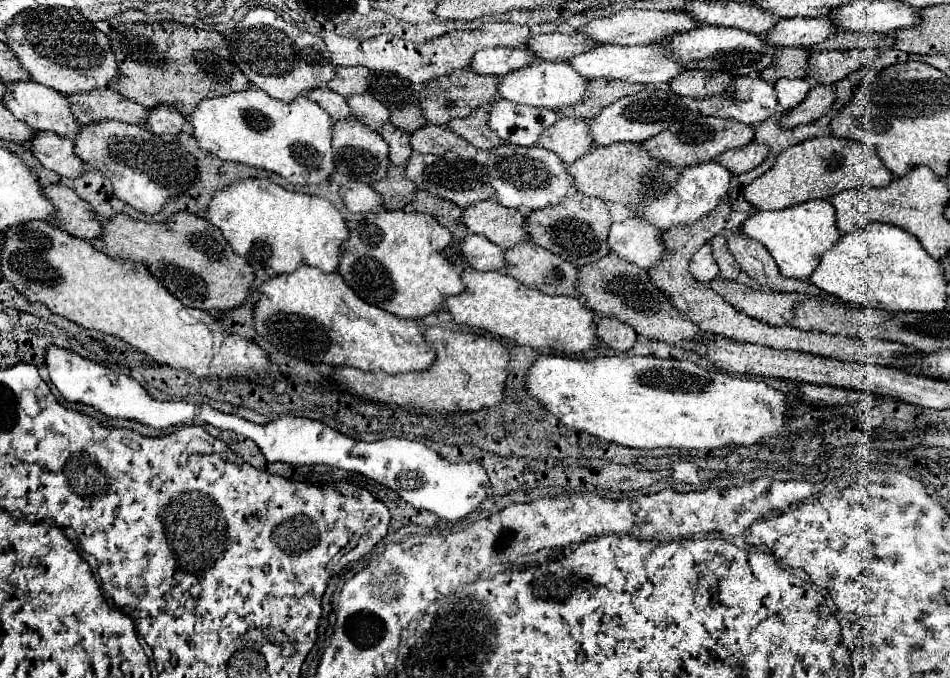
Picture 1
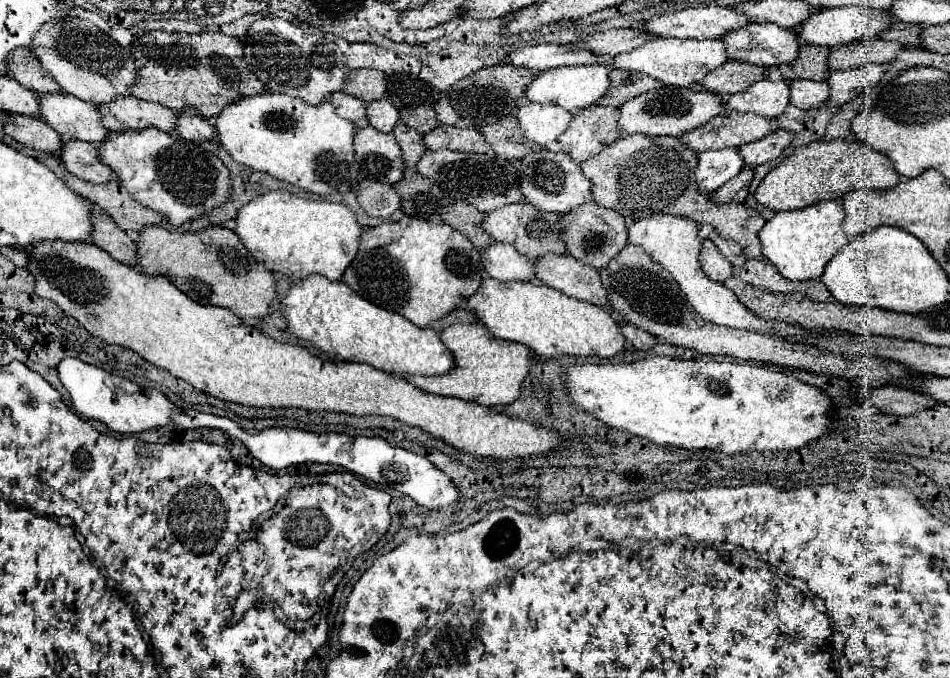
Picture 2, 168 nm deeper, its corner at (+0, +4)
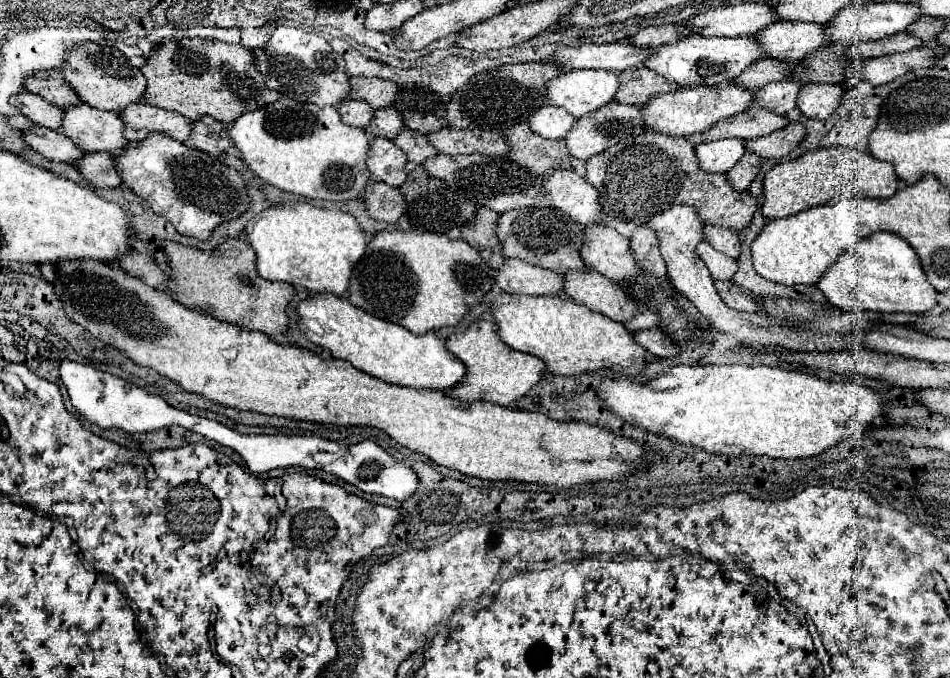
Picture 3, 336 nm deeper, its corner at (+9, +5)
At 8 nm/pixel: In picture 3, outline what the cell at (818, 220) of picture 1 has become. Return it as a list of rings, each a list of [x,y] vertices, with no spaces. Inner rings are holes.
[[[827,205],[813,207],[793,217],[769,221],[761,231],[761,235],[751,245],[753,267],[761,277],[781,285],[799,285],[799,283],[815,285],[823,275],[823,271],[829,269],[829,265],[821,265],[821,249],[825,247],[825,243],[829,249],[827,251],[829,257],[839,257],[851,247],[851,243],[855,243],[853,239],[855,239],[853,229],[845,227],[839,215],[831,213],[831,207]],[[817,225],[821,225],[821,247],[817,241],[817,231],[819,231]]]

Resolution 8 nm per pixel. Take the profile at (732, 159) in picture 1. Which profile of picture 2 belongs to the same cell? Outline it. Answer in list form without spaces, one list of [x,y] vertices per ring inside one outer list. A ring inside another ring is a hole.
[[[776,130],[776,132],[768,134],[768,136],[764,136],[758,142],[748,142],[746,146],[740,146],[738,152],[740,152],[742,160],[744,160],[744,166],[756,168],[760,164],[776,160],[790,142],[792,142],[792,134],[790,132]]]

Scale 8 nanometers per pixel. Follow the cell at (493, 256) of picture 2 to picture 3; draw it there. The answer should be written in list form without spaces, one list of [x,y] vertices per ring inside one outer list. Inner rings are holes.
[[[505,259],[503,267],[497,271],[497,285],[505,293],[517,295],[563,295],[563,277],[541,267],[533,267],[521,259]]]

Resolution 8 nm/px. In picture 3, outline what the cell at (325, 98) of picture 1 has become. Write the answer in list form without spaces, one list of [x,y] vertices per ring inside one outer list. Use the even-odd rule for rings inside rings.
[[[343,101],[339,107],[343,123],[351,127],[367,127],[373,119],[373,109],[365,101]]]

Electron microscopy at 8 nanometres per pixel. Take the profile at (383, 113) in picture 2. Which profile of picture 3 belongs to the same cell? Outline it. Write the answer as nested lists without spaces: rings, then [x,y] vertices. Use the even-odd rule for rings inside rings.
[[[393,107],[377,109],[375,117],[373,117],[371,125],[369,125],[371,135],[385,137],[385,139],[395,139],[401,129],[403,129],[403,117]]]

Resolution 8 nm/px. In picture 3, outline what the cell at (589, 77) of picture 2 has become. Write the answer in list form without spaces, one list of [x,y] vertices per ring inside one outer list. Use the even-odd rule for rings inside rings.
[[[567,71],[549,81],[547,97],[577,119],[585,117],[615,99],[619,89],[617,71]]]

